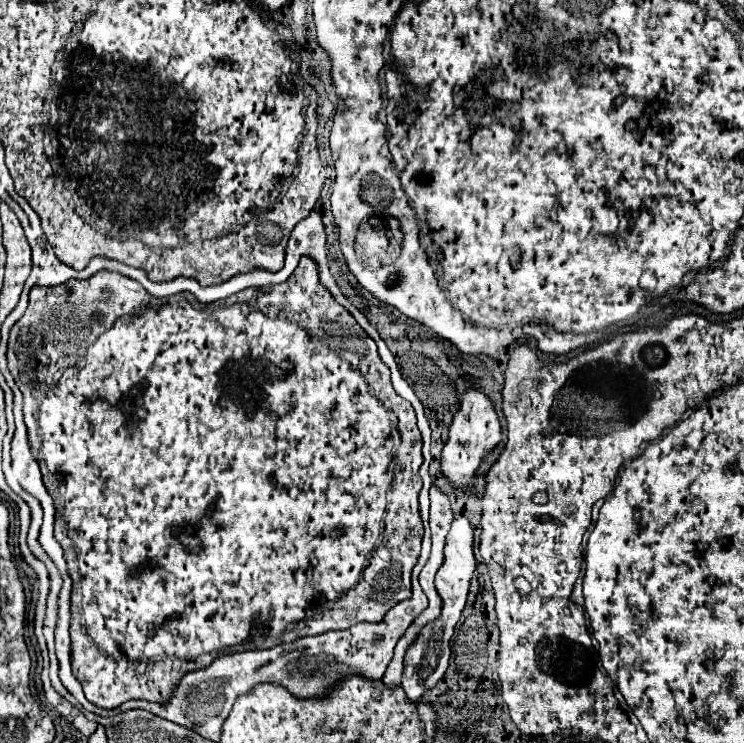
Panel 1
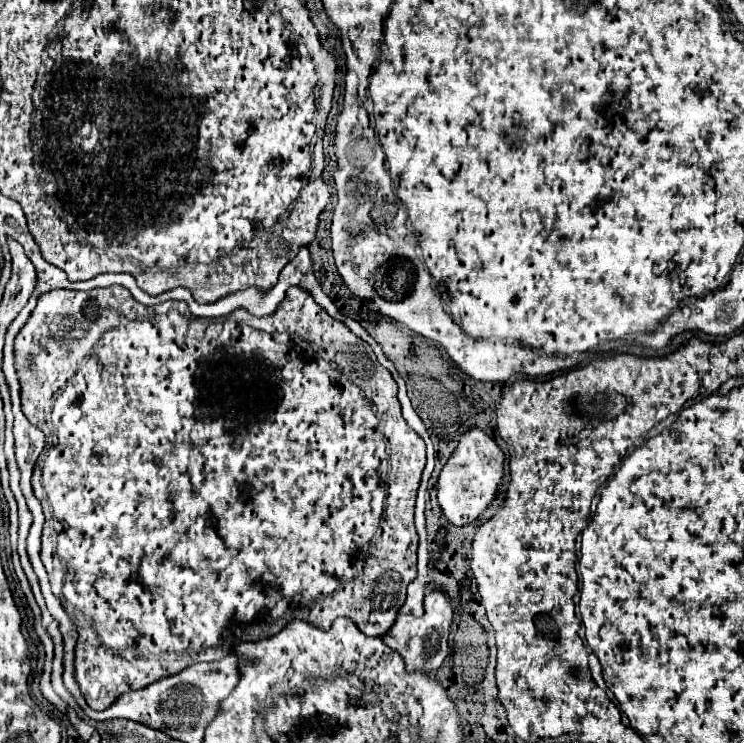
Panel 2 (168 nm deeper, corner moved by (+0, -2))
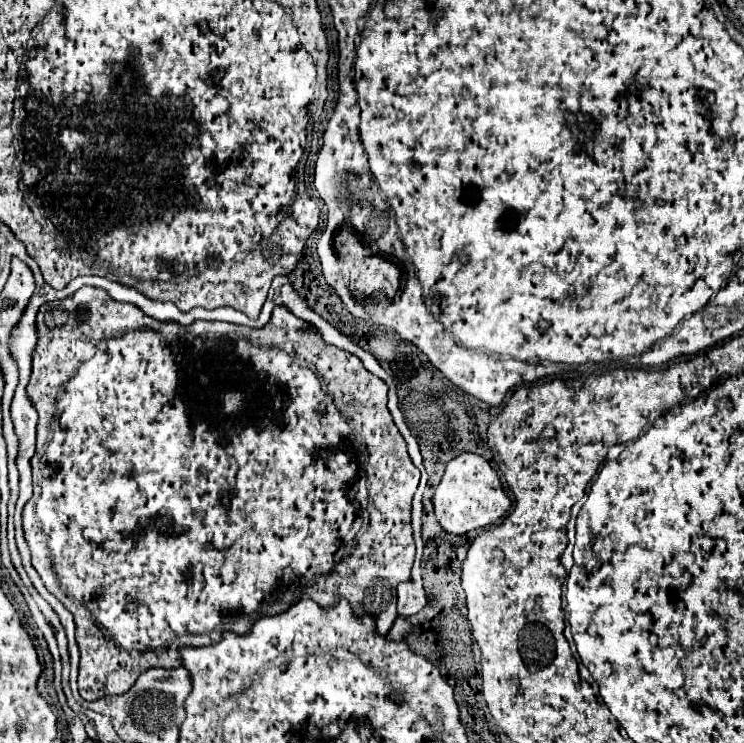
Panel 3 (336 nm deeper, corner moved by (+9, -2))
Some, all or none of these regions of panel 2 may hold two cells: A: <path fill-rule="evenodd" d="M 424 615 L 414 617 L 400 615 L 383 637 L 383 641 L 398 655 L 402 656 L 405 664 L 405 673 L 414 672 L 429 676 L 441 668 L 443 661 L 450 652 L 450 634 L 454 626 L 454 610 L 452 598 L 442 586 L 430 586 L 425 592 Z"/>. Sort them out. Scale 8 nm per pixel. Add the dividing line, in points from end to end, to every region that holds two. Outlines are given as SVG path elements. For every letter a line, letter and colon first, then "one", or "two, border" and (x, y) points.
A: one

